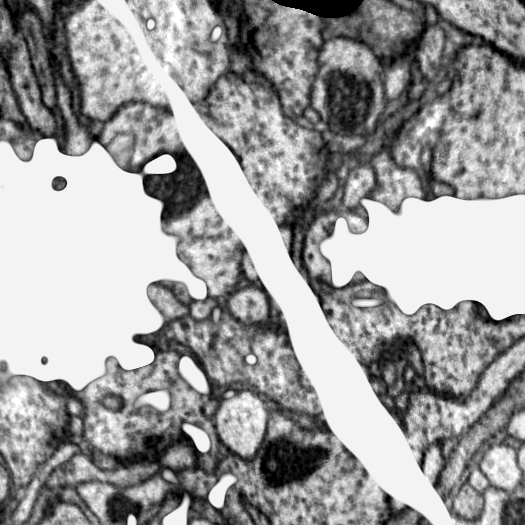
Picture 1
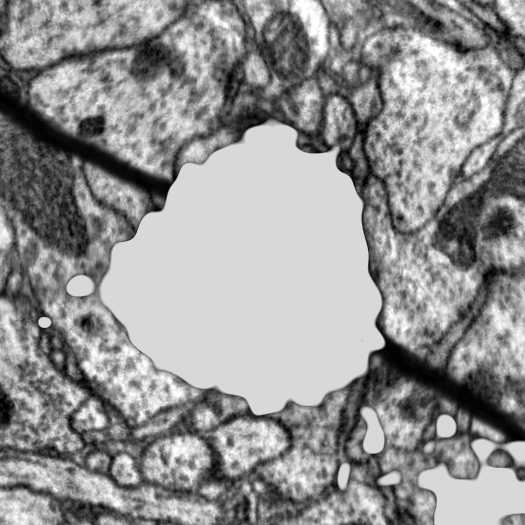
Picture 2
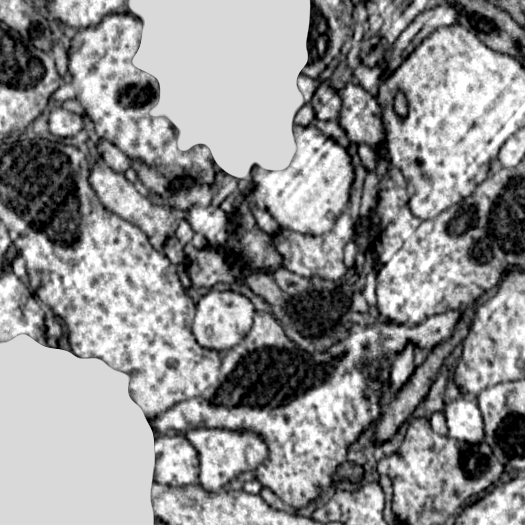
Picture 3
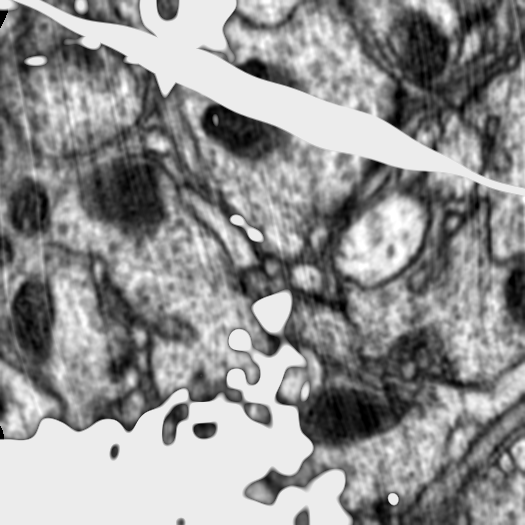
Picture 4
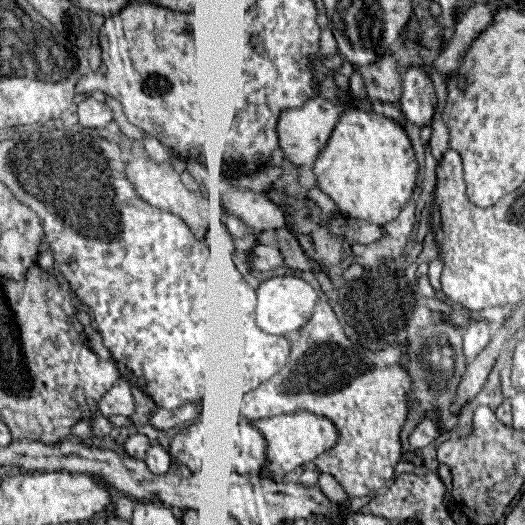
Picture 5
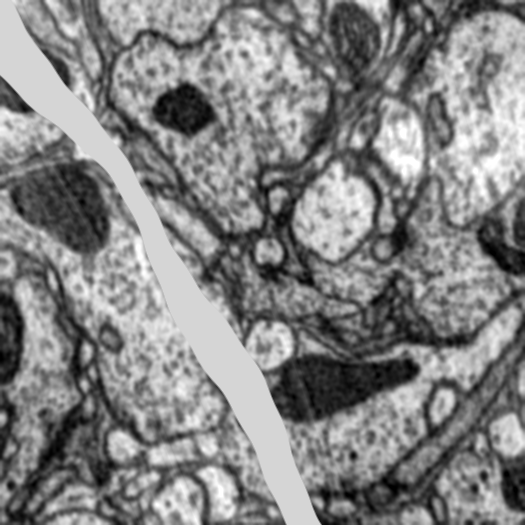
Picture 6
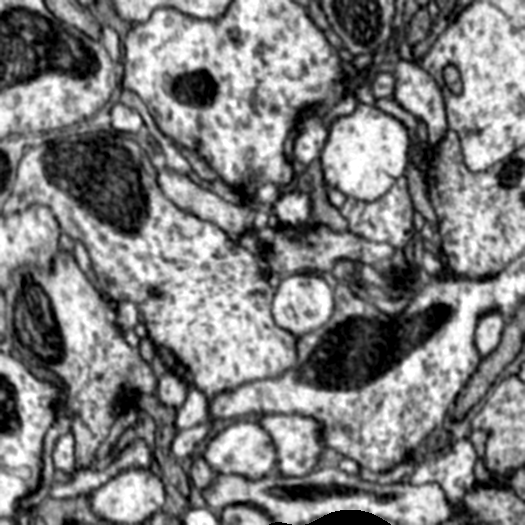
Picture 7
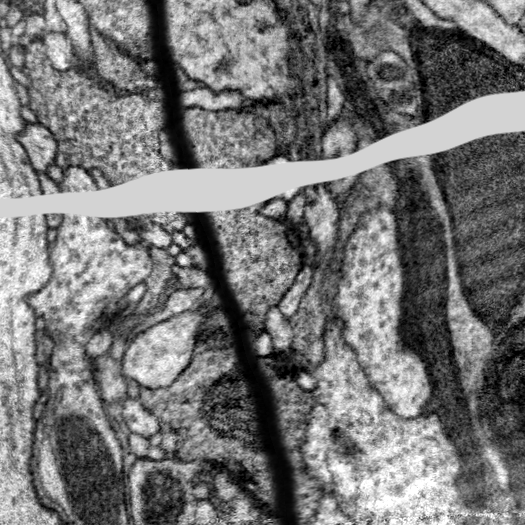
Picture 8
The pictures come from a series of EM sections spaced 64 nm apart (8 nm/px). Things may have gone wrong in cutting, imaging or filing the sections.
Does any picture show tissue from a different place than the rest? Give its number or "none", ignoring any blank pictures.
8

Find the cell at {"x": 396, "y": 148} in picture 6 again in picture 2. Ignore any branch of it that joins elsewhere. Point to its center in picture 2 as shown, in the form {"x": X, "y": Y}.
{"x": 340, "y": 122}

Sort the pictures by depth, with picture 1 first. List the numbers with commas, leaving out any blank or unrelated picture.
1, 4, 6, 7, 3, 5, 2

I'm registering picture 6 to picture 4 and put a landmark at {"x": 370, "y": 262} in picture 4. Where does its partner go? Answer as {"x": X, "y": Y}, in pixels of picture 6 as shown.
{"x": 328, "y": 235}

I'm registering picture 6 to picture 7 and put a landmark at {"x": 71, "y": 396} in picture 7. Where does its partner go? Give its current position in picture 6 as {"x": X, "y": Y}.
{"x": 5, "y": 430}

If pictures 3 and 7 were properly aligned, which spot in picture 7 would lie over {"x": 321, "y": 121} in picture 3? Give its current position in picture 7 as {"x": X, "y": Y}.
{"x": 377, "y": 95}

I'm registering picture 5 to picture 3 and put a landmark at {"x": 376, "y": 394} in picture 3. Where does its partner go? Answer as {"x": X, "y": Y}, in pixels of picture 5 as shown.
{"x": 439, "y": 383}

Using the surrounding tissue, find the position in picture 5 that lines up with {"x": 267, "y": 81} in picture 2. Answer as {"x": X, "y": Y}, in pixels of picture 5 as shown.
{"x": 341, "y": 51}

